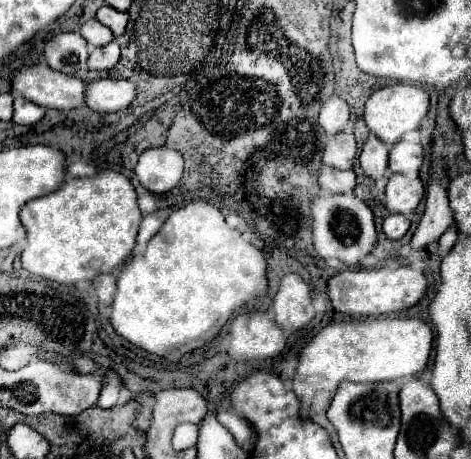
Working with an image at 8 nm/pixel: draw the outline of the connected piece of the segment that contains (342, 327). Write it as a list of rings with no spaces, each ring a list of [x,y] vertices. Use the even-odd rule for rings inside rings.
[[[377,318],[377,320],[373,320],[373,322],[355,322],[355,320],[351,320],[351,322],[331,322],[331,324],[327,324],[323,330],[319,330],[319,332],[299,350],[299,366],[297,366],[295,376],[293,376],[293,392],[301,398],[301,414],[303,414],[303,418],[309,418],[311,422],[321,424],[323,428],[327,428],[327,432],[331,432],[330,437],[333,436],[331,424],[323,424],[323,418],[325,418],[325,412],[327,412],[327,408],[329,408],[329,404],[331,404],[331,398],[333,398],[333,394],[335,394],[335,390],[337,390],[337,384],[339,384],[341,380],[349,380],[349,382],[383,382],[383,380],[397,380],[397,378],[401,378],[401,376],[415,376],[415,374],[419,374],[419,372],[427,366],[429,352],[431,352],[431,344],[433,344],[433,332],[431,332],[431,328],[429,328],[423,320],[417,320],[417,318]]]

